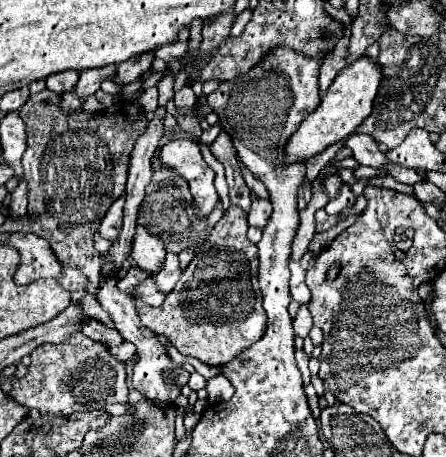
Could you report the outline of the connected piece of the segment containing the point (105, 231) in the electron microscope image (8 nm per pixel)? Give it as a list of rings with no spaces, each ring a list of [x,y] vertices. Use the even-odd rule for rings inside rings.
[[[120,196],[112,206],[110,210],[106,212],[102,224],[100,224],[100,236],[106,238],[106,240],[112,240],[120,234],[120,226],[122,226],[122,208],[124,208],[124,196]]]

